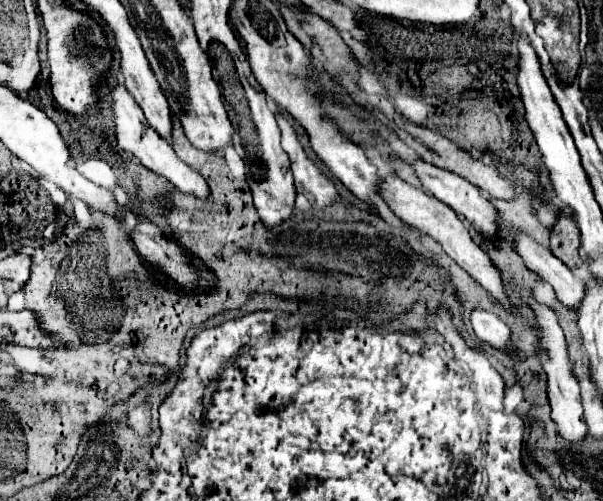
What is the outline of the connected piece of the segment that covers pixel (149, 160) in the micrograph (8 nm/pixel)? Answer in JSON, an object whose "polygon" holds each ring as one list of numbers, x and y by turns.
{"polygon":[[122,83,112,89,112,97,114,97,114,123,116,123,118,145,124,151,130,151,132,155,136,155,142,161,142,165,146,165,148,169,154,169,154,173,158,173,160,177,166,177,166,181,170,181,178,191,190,193,194,197,210,199,212,193,206,179,198,171,194,171,190,165,186,165,182,159,178,159,174,149,170,149,170,145,162,137,158,137,158,133,146,123,142,109,134,103,132,95,126,91]]}

